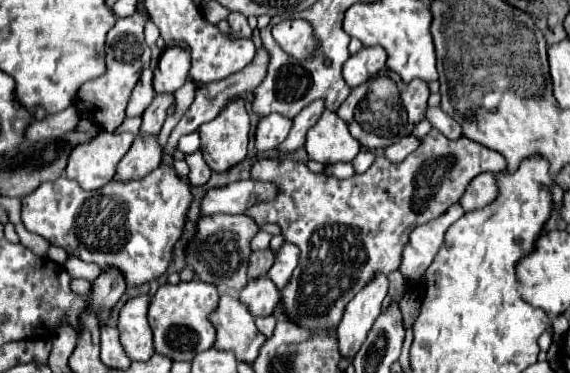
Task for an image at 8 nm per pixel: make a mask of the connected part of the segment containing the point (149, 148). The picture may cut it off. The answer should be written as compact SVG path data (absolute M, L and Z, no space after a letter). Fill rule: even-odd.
M136 137L126 157L118 163L116 181L130 181L148 175L162 161L162 147L158 137Z

